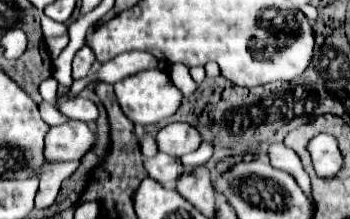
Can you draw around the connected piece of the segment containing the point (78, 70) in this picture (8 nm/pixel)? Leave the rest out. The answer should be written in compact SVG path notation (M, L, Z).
M84 44L84 46L76 52L76 56L74 56L74 60L72 60L72 76L74 76L74 80L86 78L86 74L90 72L94 60L96 60L96 58L94 58L92 48L90 48L88 44Z

